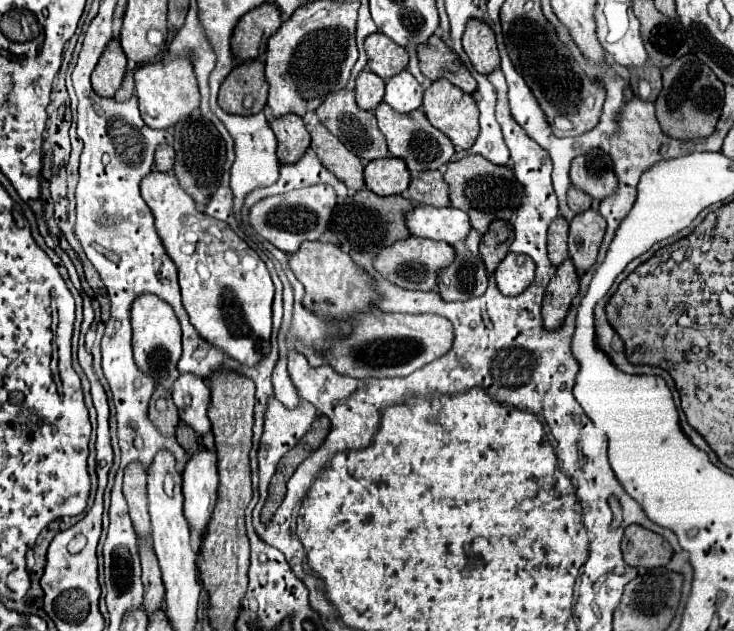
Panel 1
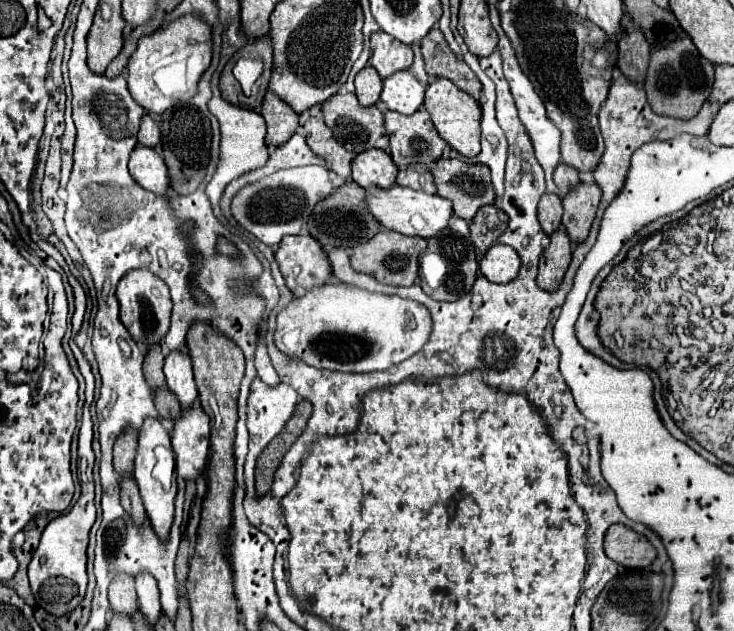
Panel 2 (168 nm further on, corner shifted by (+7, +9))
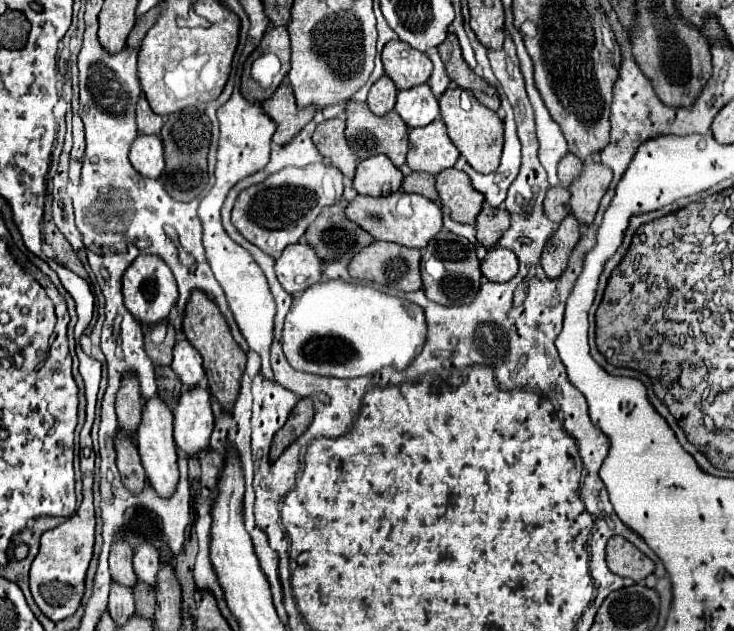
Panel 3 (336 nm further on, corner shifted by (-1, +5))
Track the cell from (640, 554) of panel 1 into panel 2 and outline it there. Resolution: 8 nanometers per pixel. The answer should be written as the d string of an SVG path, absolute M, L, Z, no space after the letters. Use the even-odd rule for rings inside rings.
M614 524L608 528L604 552L608 558L626 568L648 568L656 558L654 546L624 524Z

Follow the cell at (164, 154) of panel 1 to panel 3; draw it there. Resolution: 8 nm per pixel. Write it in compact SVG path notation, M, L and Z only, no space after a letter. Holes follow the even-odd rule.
M144 96L138 100L136 124L138 124L138 132L146 134L146 136L158 136L162 130L162 118L152 112L152 108L148 106Z

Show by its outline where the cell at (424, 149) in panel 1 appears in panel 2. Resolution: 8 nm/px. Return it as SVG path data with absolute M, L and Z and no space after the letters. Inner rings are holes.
M424 108L412 116L402 116L390 110L384 116L386 130L390 136L392 158L398 168L408 166L412 162L430 164L442 156L446 142L436 132L430 114Z

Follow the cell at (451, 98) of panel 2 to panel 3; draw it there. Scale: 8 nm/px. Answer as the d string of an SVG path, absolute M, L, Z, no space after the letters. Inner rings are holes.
M450 86L440 98L440 116L446 122L448 136L454 142L454 146L460 150L460 154L468 160L468 164L478 170L480 174L490 174L498 168L500 154L502 154L502 120L496 116L496 112L482 106L476 98L472 98L472 108L466 112L460 108L460 94L462 88Z

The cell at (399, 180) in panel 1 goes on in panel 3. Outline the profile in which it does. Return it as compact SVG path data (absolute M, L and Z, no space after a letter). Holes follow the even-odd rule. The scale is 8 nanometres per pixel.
M370 156L356 168L354 188L358 194L388 196L402 186L404 174L392 164L388 156Z

